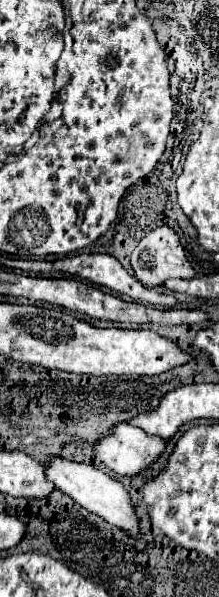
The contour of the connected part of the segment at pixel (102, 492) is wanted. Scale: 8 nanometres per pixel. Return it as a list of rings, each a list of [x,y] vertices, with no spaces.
[[[55,457],[51,459],[47,465],[45,465],[45,475],[47,479],[61,491],[65,491],[71,499],[75,499],[81,507],[101,515],[107,523],[111,523],[113,527],[125,531],[127,535],[131,537],[139,537],[143,533],[143,529],[139,527],[139,519],[135,515],[135,507],[131,503],[131,497],[127,493],[127,489],[111,479],[109,475],[105,475],[103,471],[99,471],[97,467],[93,465],[83,465],[83,463],[73,463],[73,461],[67,461],[67,459],[61,459],[61,457]]]

